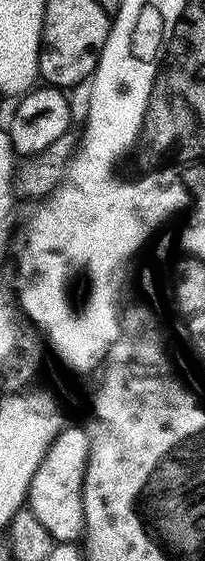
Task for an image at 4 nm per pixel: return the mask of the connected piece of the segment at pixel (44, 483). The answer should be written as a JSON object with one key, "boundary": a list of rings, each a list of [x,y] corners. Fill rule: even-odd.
{"boundary":[[[68,424],[50,444],[42,464],[38,464],[38,470],[30,480],[27,509],[32,510],[39,523],[57,543],[72,544],[83,535],[82,488],[87,463],[88,431],[83,425]]]}

